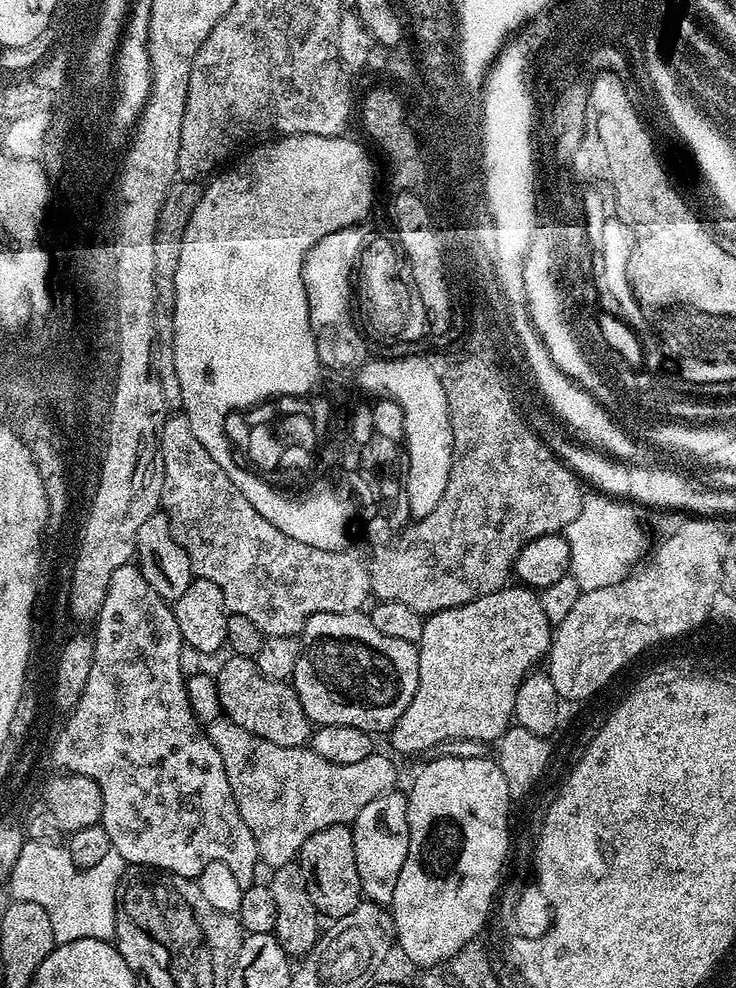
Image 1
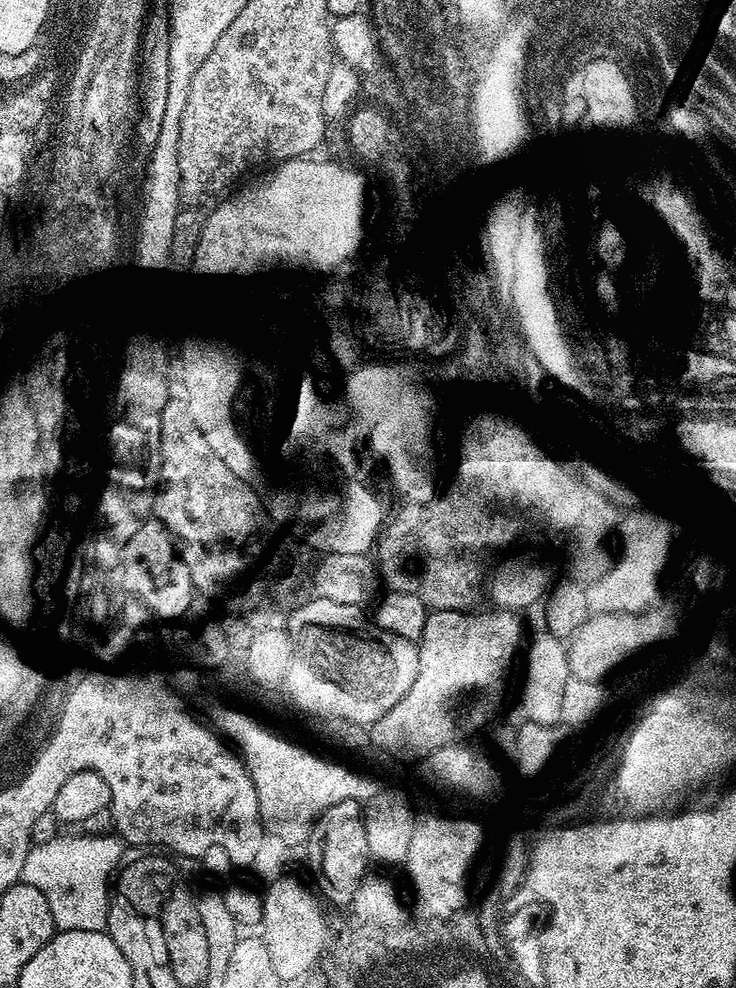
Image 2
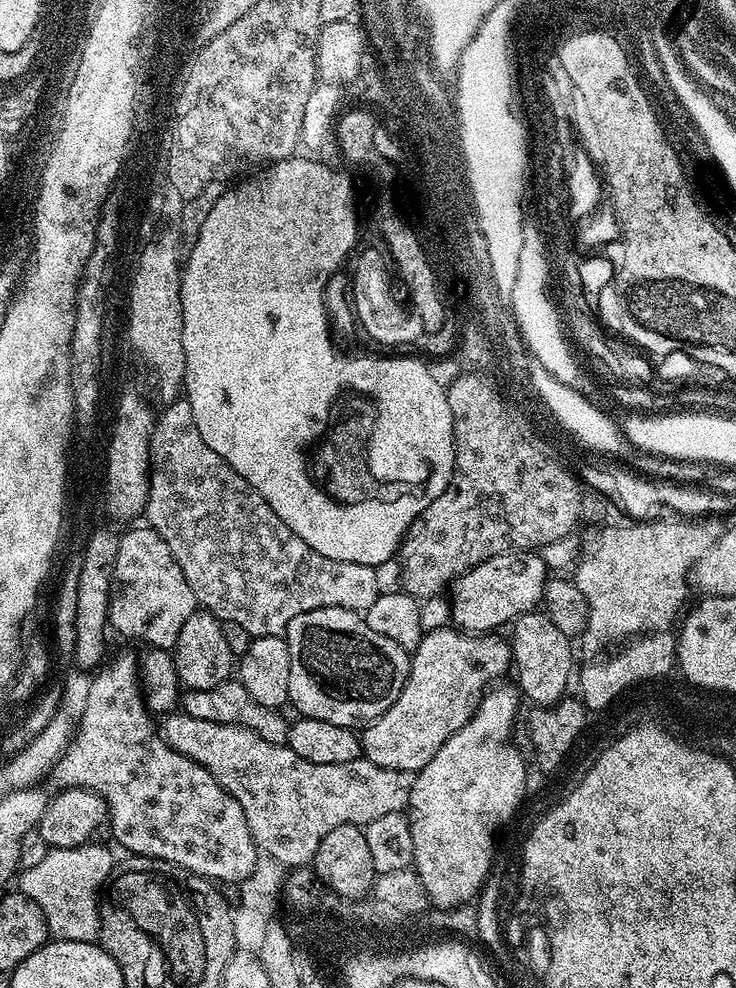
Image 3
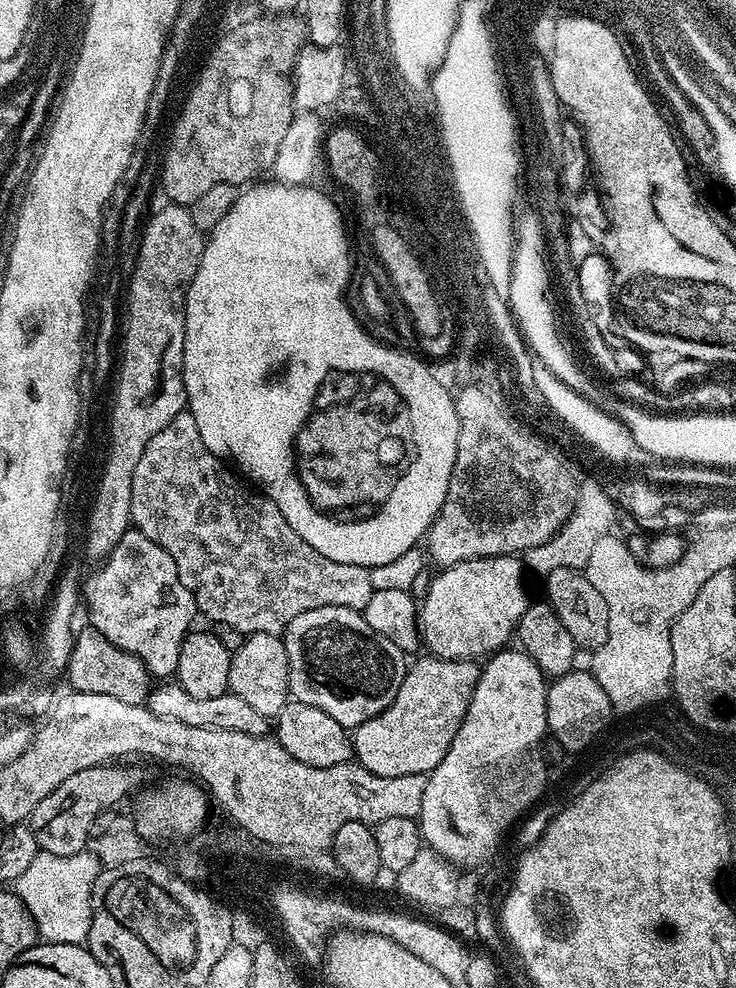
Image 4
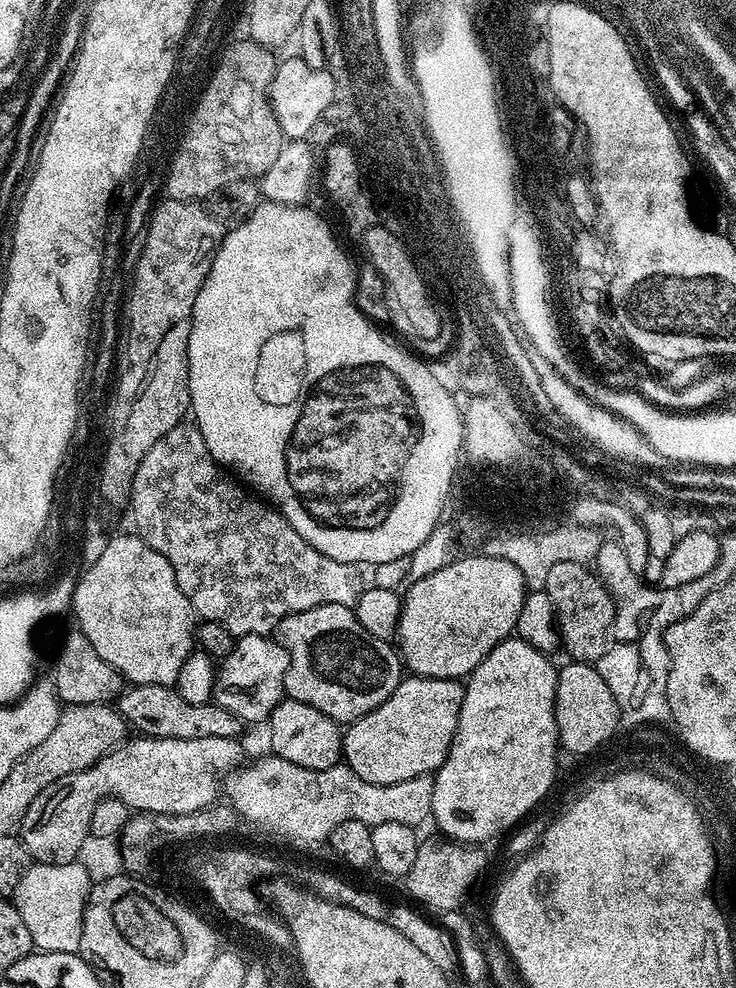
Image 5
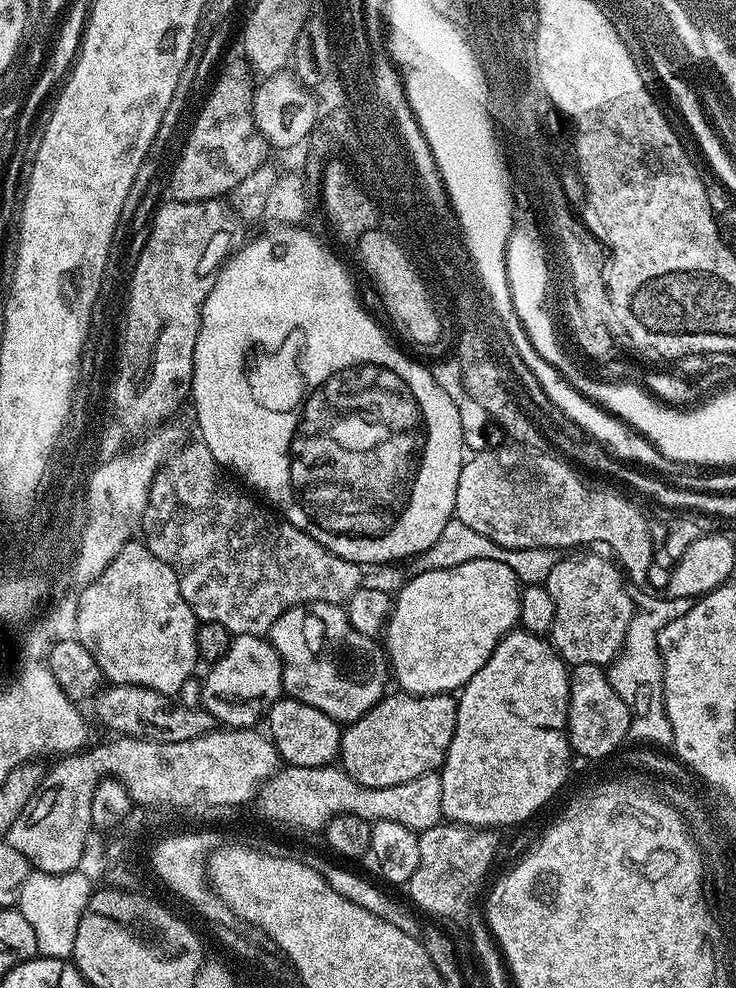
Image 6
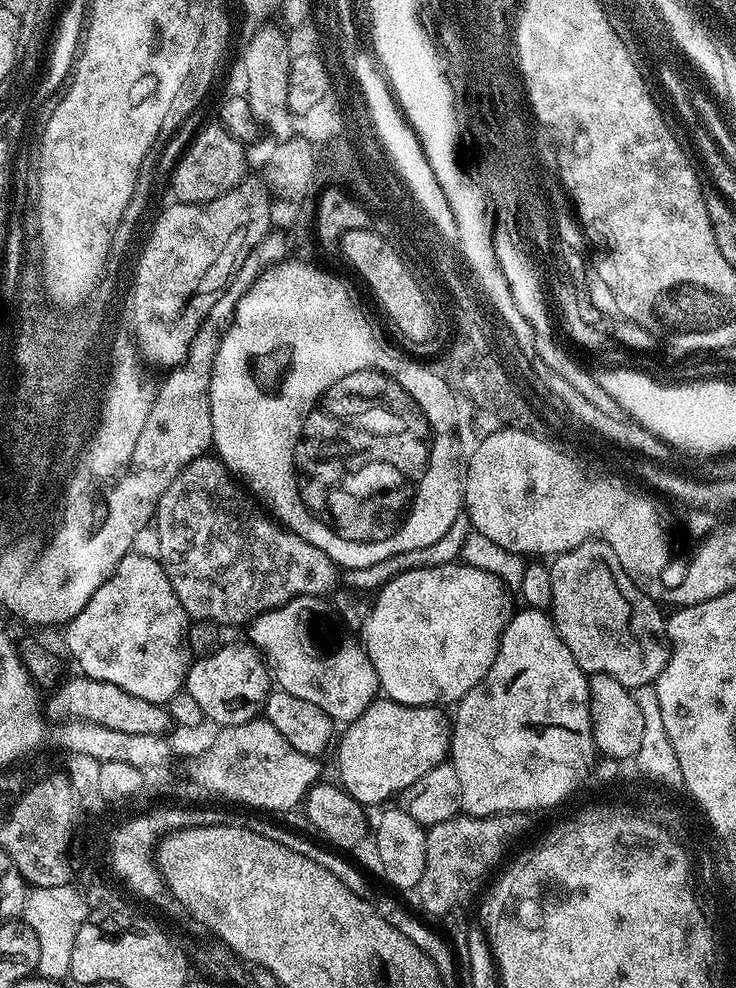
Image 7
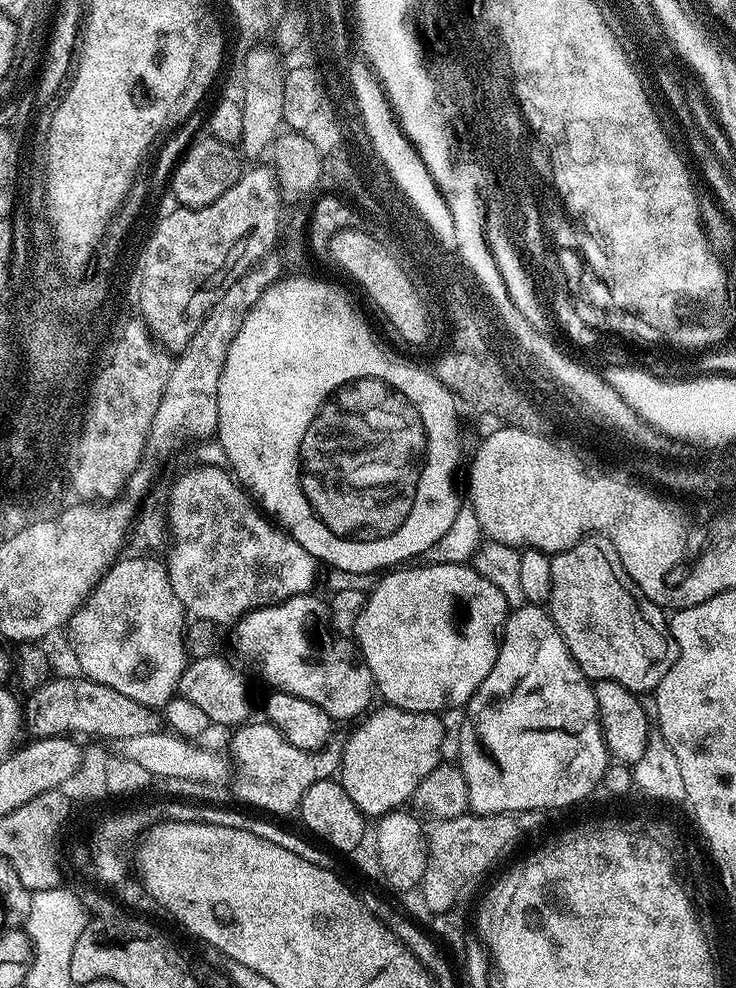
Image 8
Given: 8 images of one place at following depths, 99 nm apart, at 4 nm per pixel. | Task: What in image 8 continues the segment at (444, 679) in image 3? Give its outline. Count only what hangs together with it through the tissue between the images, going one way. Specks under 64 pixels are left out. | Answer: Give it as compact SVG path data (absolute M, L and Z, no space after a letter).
M383 706L377 712L369 711L359 721L361 723L352 732L348 741L343 741L340 753L340 785L354 798L354 806L368 818L379 818L387 812L395 812L413 799L418 782L430 774L441 763L440 747L444 744L444 724L434 712L407 712L404 708Z

